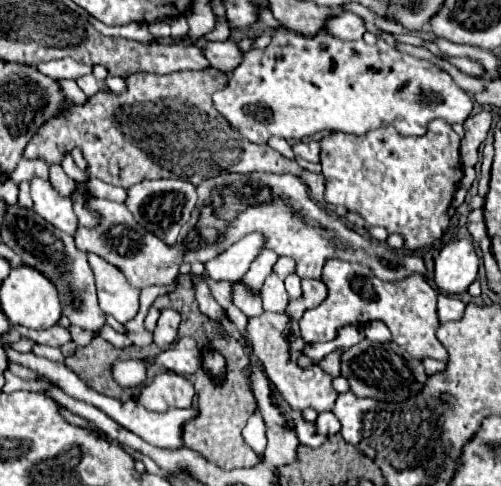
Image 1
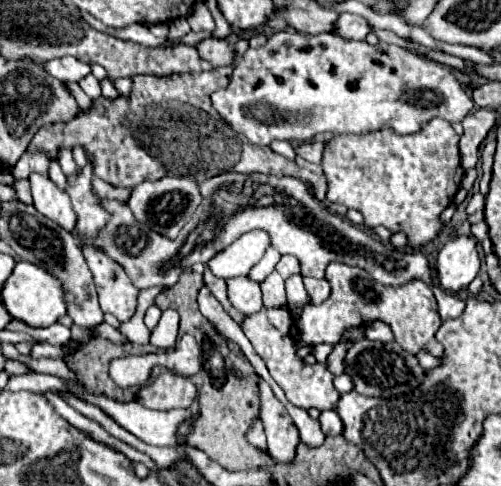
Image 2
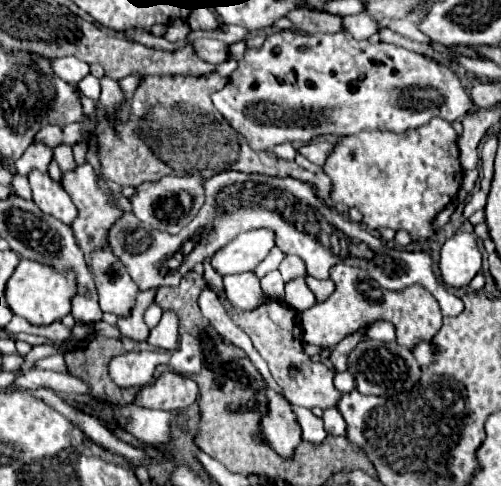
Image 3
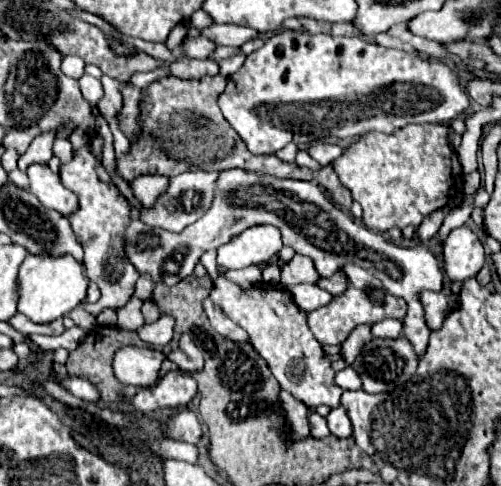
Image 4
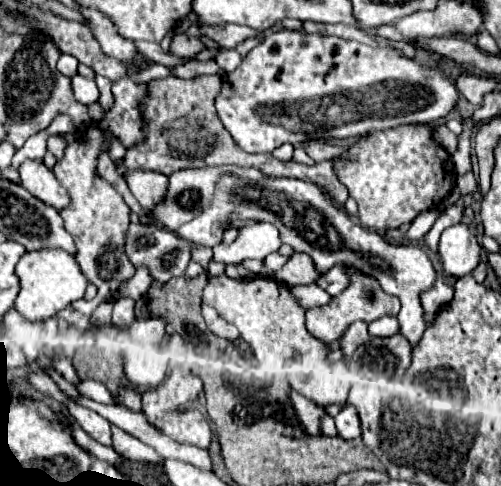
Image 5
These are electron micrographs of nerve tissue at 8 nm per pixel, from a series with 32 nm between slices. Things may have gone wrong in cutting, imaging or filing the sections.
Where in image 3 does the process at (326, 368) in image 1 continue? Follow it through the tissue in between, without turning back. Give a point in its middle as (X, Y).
(339, 355)

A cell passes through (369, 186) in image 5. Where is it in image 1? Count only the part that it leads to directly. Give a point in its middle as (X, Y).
(405, 184)

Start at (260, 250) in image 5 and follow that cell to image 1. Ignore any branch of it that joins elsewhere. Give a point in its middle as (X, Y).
(234, 263)

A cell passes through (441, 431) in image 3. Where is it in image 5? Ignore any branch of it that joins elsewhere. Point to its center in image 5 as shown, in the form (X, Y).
(447, 431)

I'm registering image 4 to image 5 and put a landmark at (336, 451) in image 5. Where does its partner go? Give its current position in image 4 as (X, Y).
(330, 450)

